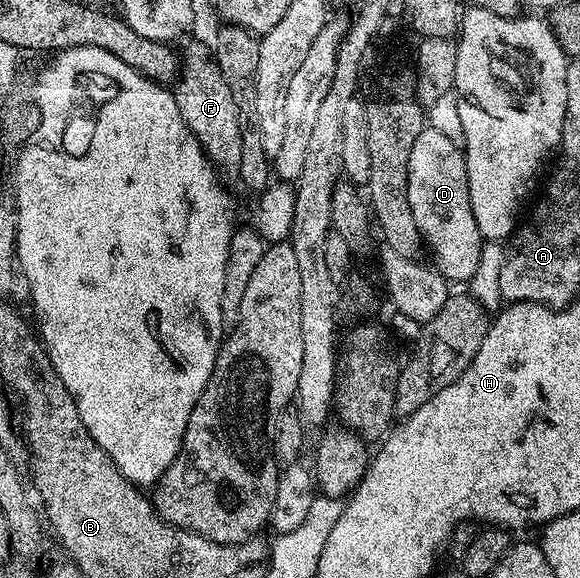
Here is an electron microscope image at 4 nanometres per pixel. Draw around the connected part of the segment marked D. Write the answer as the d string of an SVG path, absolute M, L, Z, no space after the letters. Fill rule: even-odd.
M424 127L417 142L413 142L413 150L409 150L407 193L409 206L413 206L413 222L417 222L424 245L435 255L434 267L448 282L473 279L483 260L485 241L477 230L469 202L467 157L462 147L435 128Z

